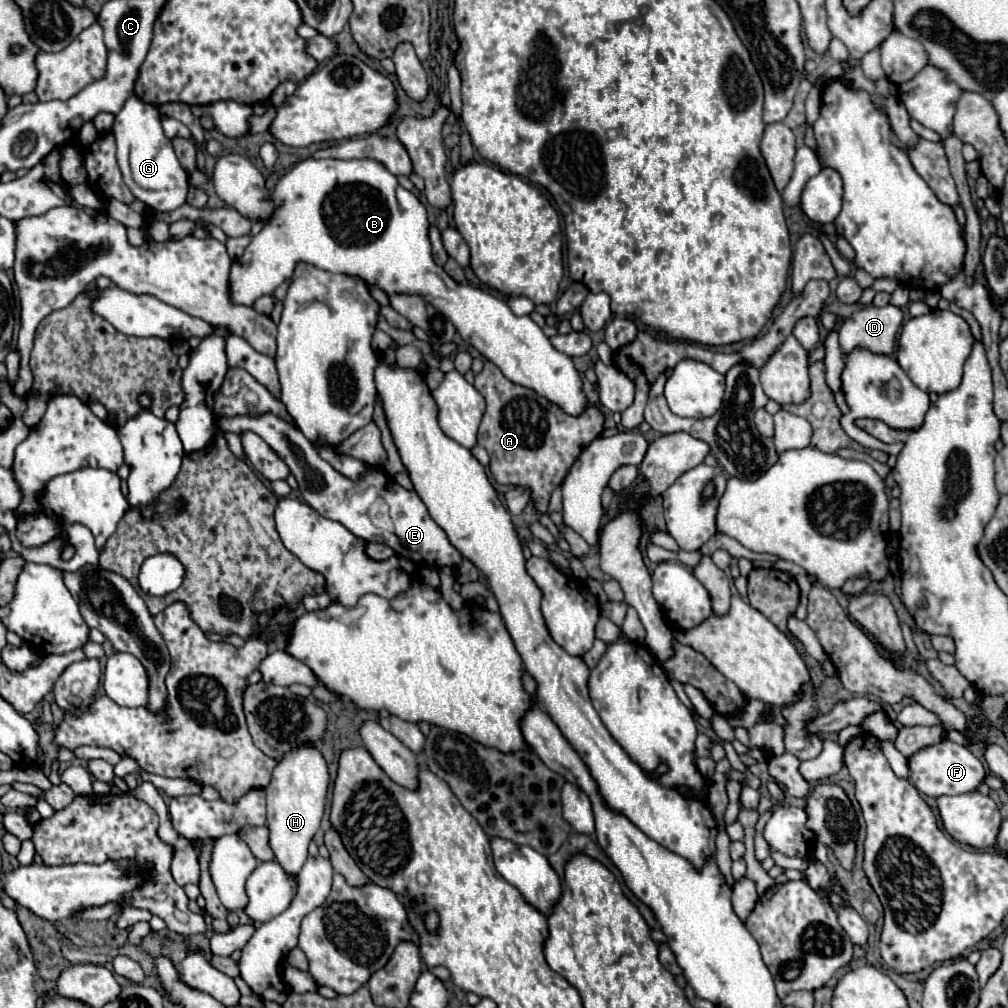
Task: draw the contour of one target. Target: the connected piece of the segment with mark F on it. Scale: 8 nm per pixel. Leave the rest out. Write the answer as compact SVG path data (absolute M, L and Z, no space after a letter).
M943 739L943 743L925 747L917 751L911 757L909 763L909 781L925 795L929 797L941 797L941 795L961 795L961 793L971 793L979 789L983 783L987 771L985 765L979 757L975 757L967 747L957 745L949 739Z

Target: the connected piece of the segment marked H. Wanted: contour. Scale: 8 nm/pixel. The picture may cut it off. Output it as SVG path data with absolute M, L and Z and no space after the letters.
M301 745L301 749L293 749L293 753L285 753L279 759L277 767L271 773L271 785L265 789L267 793L267 827L271 831L269 843L275 851L275 859L281 867L293 875L299 873L307 859L307 847L313 835L319 829L325 797L329 787L329 771L325 757L315 745Z

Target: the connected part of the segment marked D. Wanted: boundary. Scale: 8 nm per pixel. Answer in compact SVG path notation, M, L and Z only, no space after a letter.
M895 305L861 307L851 317L843 319L839 327L839 343L843 355L857 347L869 349L877 355L891 355L901 323L903 311Z

